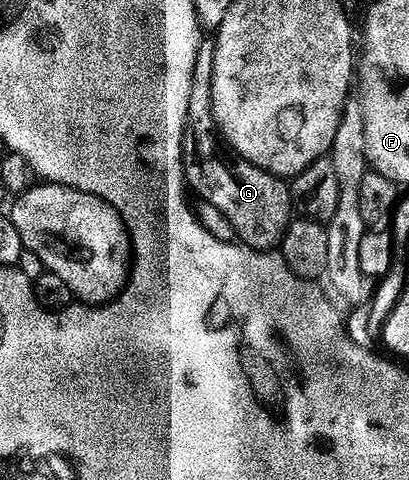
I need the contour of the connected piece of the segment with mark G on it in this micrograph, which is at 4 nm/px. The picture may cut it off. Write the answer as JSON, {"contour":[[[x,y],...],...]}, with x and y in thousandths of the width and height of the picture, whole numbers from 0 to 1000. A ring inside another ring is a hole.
{"contour":[[[494,77],[487,108],[477,108],[477,142],[467,142],[467,200],[457,200],[457,242],[452,244],[452,273],[443,294],[443,340],[452,360],[452,385],[469,402],[474,396],[484,404],[482,413],[489,419],[516,425],[523,433],[535,433],[535,440],[555,450],[579,485],[577,498],[587,506],[594,506],[611,521],[665,523],[685,506],[687,490],[694,488],[697,475],[711,458],[707,379],[623,342],[614,342],[594,325],[577,321],[560,306],[560,298],[540,285],[516,227],[516,150],[526,142],[521,90],[518,77]]]}

